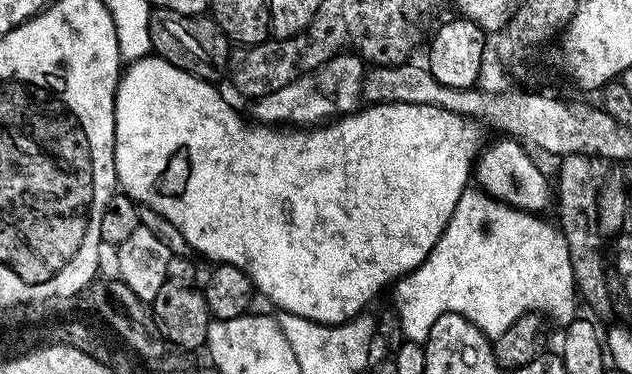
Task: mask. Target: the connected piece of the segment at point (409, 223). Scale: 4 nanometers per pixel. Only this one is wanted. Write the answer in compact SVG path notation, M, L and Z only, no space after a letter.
M148 55L139 61L130 62L130 64L122 70L119 85L115 89L115 176L117 178L118 188L126 193L127 196L133 198L140 206L157 211L157 215L165 215L165 219L169 219L169 223L173 223L173 227L177 227L177 231L181 231L181 235L185 235L189 247L196 254L198 252L204 253L204 255L211 260L211 263L222 263L225 265L232 265L233 267L241 267L241 271L245 271L249 275L249 279L255 285L256 290L266 295L267 298L271 300L271 304L276 310L284 313L292 313L293 315L301 315L301 319L309 319L310 321L316 321L322 325L341 325L344 321L356 320L356 318L360 316L358 313L361 312L386 285L387 288L394 286L399 278L407 276L408 273L412 273L412 271L427 258L429 251L433 251L437 239L441 239L441 235L445 231L445 227L449 223L449 219L457 207L457 199L461 199L461 195L469 187L469 182L473 177L475 162L481 152L481 144L479 145L480 126L469 117L462 117L456 113L450 113L441 107L410 105L409 103L381 103L380 105L367 105L366 107L356 108L353 113L345 113L341 117L336 117L324 124L314 127L283 128L262 123L243 125L242 119L239 118L238 111L215 89L218 88L216 88L212 82L202 81L200 77L195 77L189 71L185 71L181 67L169 63L164 57Z

